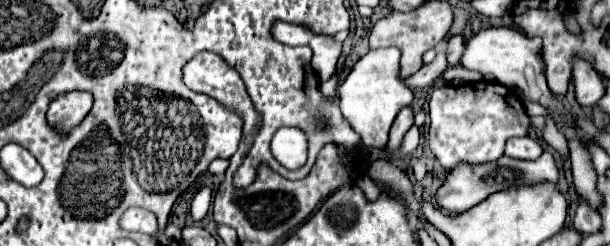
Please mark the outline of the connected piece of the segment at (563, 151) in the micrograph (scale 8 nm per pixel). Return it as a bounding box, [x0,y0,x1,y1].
[543,120,569,160]

